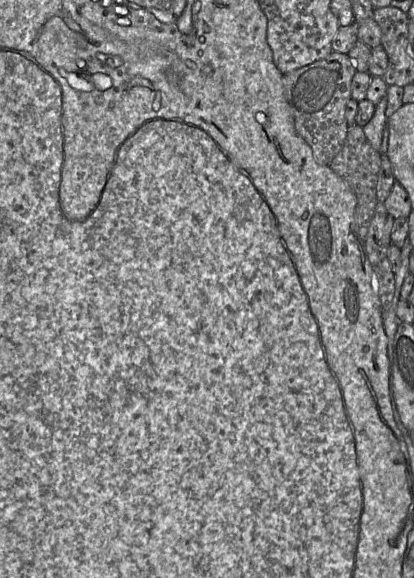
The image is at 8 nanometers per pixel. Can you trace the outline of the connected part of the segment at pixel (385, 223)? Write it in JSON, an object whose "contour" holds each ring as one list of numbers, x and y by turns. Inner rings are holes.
{"contour":[[378,202,364,235,366,254,377,280,382,313,385,308,389,308,395,293,395,274,388,258,394,220,384,203]]}

